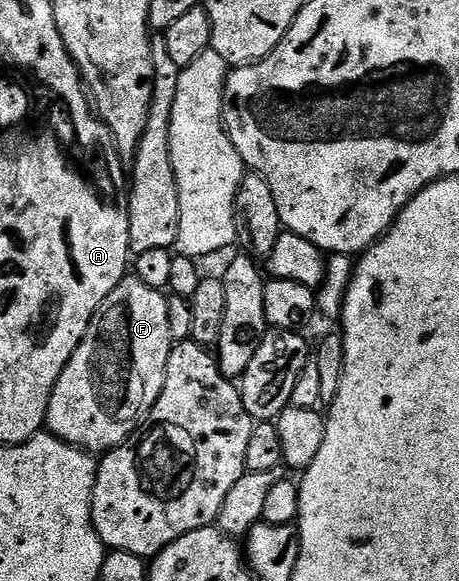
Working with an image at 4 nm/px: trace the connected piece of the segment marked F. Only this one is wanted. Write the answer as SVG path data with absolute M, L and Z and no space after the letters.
M126 277L102 301L90 321L78 349L52 390L46 427L51 434L89 453L107 453L121 447L132 436L162 393L166 361L172 352L168 299L164 291L150 289L135 277Z

